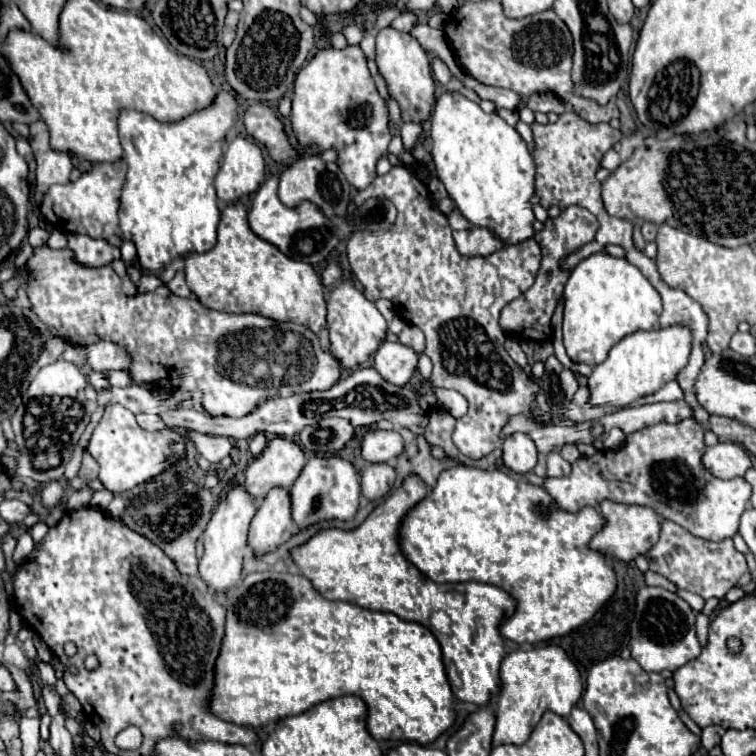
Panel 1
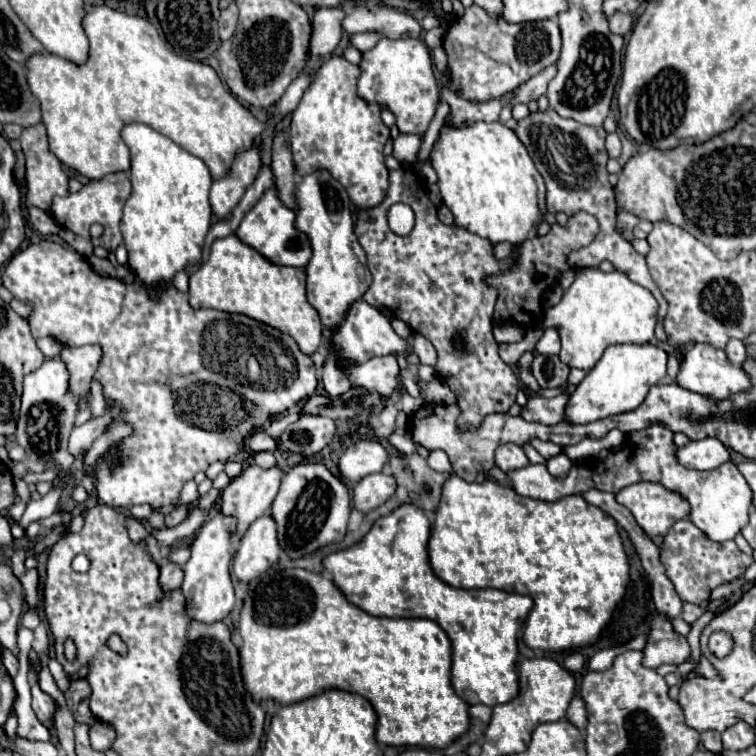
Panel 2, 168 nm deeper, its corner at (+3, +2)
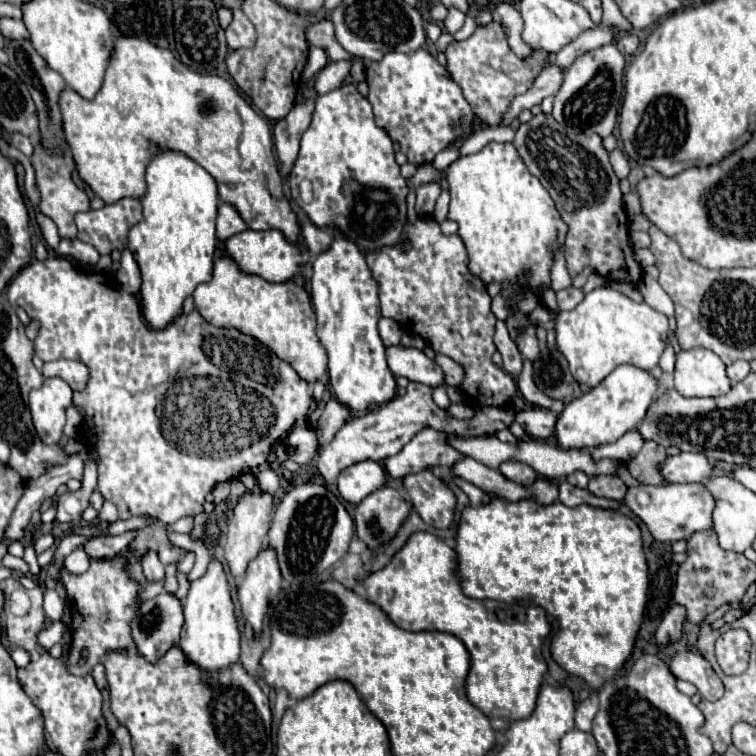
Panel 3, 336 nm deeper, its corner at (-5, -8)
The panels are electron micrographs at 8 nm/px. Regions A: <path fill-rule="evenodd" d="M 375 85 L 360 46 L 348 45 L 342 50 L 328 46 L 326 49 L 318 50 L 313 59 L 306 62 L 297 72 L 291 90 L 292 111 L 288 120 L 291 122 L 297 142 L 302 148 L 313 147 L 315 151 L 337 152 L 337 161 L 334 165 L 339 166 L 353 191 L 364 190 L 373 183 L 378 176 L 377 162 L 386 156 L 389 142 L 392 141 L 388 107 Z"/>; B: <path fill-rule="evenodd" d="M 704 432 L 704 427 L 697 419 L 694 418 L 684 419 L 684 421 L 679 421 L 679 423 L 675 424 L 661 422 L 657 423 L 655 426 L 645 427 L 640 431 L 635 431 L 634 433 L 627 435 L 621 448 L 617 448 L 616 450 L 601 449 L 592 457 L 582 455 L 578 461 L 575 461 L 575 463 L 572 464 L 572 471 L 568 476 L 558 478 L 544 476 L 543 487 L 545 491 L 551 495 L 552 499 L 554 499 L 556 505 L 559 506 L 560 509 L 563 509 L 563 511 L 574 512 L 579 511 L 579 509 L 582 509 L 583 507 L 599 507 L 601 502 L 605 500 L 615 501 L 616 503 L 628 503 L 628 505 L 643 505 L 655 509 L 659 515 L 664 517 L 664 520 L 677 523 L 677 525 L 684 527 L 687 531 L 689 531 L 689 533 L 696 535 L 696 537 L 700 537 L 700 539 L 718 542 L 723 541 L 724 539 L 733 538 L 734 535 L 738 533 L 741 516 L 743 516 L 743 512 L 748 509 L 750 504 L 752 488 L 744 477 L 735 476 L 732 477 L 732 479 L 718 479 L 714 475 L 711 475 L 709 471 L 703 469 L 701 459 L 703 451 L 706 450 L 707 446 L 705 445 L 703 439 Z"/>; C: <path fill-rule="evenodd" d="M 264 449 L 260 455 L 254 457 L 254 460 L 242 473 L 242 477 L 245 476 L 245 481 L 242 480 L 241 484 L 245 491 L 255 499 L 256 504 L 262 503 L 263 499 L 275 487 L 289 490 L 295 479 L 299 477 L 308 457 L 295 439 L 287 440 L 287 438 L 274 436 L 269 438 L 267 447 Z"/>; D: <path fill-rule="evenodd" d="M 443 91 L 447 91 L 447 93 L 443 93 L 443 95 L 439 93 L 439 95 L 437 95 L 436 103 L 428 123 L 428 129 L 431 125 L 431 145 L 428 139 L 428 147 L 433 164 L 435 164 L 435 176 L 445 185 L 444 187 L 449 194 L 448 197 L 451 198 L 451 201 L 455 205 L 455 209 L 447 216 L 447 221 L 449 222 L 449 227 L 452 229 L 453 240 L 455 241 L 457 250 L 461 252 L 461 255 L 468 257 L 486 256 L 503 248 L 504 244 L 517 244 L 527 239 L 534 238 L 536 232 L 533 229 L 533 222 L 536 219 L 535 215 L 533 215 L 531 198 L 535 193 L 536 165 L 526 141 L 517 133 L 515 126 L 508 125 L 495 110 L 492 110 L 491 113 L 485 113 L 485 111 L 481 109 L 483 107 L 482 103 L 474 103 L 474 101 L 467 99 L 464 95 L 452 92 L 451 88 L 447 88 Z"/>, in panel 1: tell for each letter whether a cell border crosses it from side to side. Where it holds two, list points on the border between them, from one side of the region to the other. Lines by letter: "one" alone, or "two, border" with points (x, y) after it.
A: one
B: one
C: one
D: two, border (455, 208), (470, 222), (488, 228), (503, 244)

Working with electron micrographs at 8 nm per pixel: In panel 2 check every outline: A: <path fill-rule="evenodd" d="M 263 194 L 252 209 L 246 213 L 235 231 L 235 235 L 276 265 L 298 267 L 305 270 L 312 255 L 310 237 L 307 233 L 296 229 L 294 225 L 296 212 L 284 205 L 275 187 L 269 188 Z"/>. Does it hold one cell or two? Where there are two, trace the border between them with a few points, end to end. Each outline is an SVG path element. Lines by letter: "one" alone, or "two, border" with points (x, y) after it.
A: one

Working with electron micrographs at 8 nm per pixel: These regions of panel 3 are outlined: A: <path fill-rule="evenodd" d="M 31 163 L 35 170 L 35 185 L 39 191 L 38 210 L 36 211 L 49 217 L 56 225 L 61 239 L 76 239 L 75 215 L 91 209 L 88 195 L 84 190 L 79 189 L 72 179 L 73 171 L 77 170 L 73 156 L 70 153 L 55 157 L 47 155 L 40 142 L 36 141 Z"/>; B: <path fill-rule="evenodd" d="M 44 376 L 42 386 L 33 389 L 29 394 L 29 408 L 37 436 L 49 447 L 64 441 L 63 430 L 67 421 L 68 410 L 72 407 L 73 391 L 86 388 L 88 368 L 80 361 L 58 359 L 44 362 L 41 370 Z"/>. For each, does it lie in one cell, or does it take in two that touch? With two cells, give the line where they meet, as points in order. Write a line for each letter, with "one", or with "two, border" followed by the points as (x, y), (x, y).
A: one
B: two, border (44, 378), (59, 376), (73, 390)

